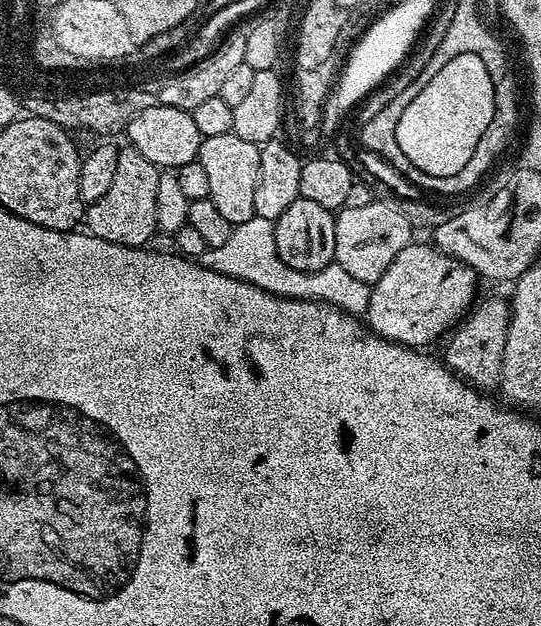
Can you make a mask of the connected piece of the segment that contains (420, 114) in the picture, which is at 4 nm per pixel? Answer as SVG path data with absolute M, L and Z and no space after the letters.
M472 54L460 55L460 60L451 61L438 70L429 85L420 91L418 99L412 103L412 108L405 111L403 118L398 118L398 144L404 148L412 161L428 168L428 172L453 172L463 160L474 158L474 150L483 140L490 126L490 118L494 118L494 94L496 80L486 62Z

